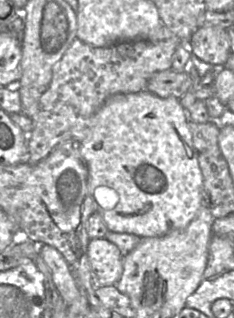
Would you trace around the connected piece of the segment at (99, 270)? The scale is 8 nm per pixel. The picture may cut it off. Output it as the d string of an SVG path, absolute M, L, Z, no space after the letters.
M106 238L91 239L88 258L93 284L116 286L123 273L123 257L119 248Z

